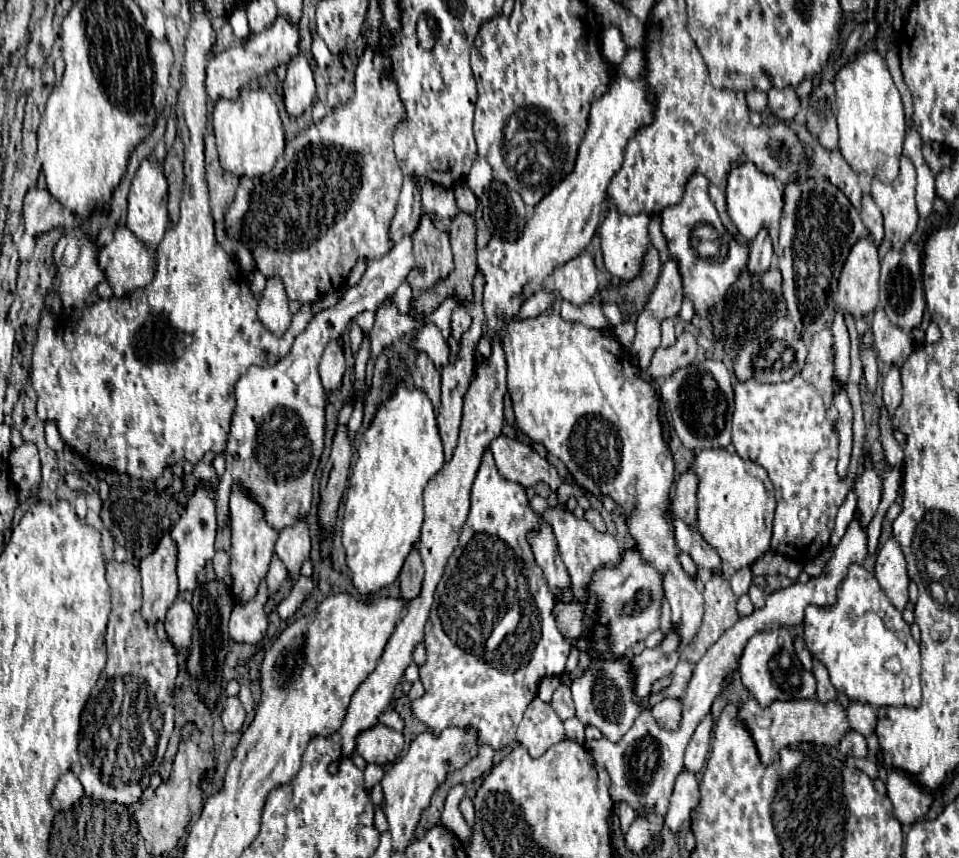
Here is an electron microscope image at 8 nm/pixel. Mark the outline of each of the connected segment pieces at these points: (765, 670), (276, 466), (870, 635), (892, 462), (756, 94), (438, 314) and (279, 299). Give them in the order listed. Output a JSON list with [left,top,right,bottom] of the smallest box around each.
[[738,629,816,707],[216,235,412,531],[804,565,920,707],[880,409,904,467],[746,91,768,111],[430,297,462,339],[258,279,292,337]]

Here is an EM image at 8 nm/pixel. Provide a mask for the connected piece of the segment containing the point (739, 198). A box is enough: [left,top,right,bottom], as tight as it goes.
[726,161,782,243]

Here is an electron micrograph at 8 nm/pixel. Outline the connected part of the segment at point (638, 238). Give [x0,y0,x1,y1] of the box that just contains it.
[600,207,650,283]

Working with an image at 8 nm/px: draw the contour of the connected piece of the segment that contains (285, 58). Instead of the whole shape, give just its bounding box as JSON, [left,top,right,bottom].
[206,15,300,103]

